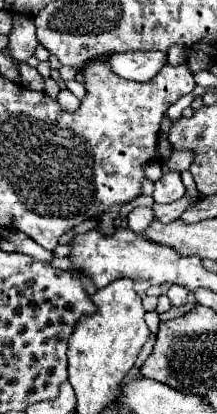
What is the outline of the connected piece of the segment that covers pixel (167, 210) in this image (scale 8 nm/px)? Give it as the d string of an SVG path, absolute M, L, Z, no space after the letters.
M184 195L182 199L178 199L178 201L174 201L174 203L168 203L168 205L154 203L154 205L152 205L154 219L160 221L160 223L172 223L172 221L176 221L176 219L182 215L182 211L188 209L192 203L194 203L194 201L192 201L188 195Z

